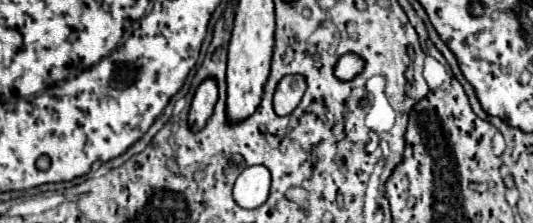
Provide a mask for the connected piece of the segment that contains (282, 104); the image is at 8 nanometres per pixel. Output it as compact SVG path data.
M286 75L278 83L278 87L276 87L276 93L274 93L274 111L278 115L288 115L300 103L304 91L306 91L304 77L300 77L300 75Z

